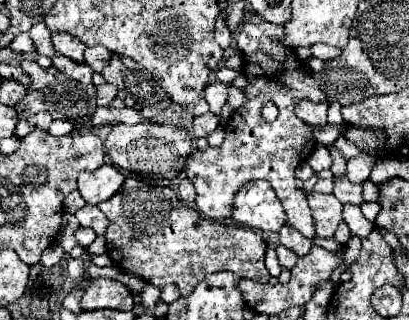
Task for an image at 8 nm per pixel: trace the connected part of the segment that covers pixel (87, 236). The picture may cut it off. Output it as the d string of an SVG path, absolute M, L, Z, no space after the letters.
M79 227L79 229L75 231L75 237L77 237L79 245L87 249L87 247L89 247L89 245L95 241L95 237L97 237L97 235L95 235L95 231L93 231L93 229L85 229L85 227Z

